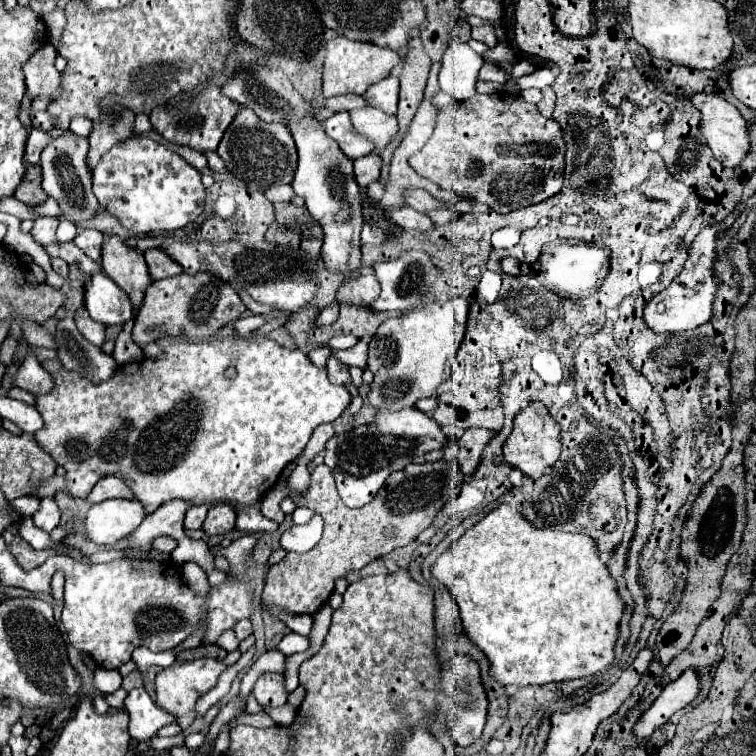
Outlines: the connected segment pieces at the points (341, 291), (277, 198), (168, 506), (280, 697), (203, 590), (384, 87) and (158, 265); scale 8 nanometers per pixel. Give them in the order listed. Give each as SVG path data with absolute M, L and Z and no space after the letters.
M364 272L364 274L356 274L356 276L348 276L340 288L338 288L338 302L342 304L350 304L350 306L366 306L368 302L376 300L380 292L380 284L374 278L372 272Z
M270 186L264 196L270 200L270 202L288 202L294 198L294 190L292 186Z
M172 500L162 504L156 512L146 514L142 524L126 536L128 550L134 552L150 552L152 542L158 536L170 536L174 540L184 538L184 514L190 508L190 504L182 504L182 500Z
M264 674L254 684L252 696L260 706L282 706L286 704L286 690L284 690L284 674Z
M188 562L182 566L182 574L186 583L196 592L206 596L210 590L210 584L205 572L194 562Z
M388 76L376 84L372 84L368 88L368 92L364 94L364 100L374 106L384 110L386 114L396 114L396 106L398 106L398 78L396 76Z
M154 248L154 250L144 252L144 258L146 258L148 272L150 272L152 280L170 278L170 276L182 272L182 268L178 268L178 264L174 264L174 260L170 260L166 256L166 252L162 252L162 248Z

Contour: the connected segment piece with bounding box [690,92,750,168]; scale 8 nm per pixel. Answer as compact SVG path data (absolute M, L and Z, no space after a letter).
M692 94L690 96L692 104L696 106L696 110L700 110L702 118L700 118L700 132L702 136L706 138L710 150L714 152L716 160L720 160L724 166L738 166L746 152L748 152L748 146L750 146L750 138L748 138L748 128L746 128L746 122L744 118L740 116L740 112L728 104L722 96L716 96L716 94Z

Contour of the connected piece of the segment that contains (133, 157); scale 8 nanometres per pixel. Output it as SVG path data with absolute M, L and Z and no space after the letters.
M130 138L102 156L94 174L94 194L104 210L136 234L178 230L194 222L204 210L204 186L200 172L182 156L150 138Z

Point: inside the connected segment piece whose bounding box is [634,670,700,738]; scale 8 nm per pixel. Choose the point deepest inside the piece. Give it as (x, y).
(676, 695)

